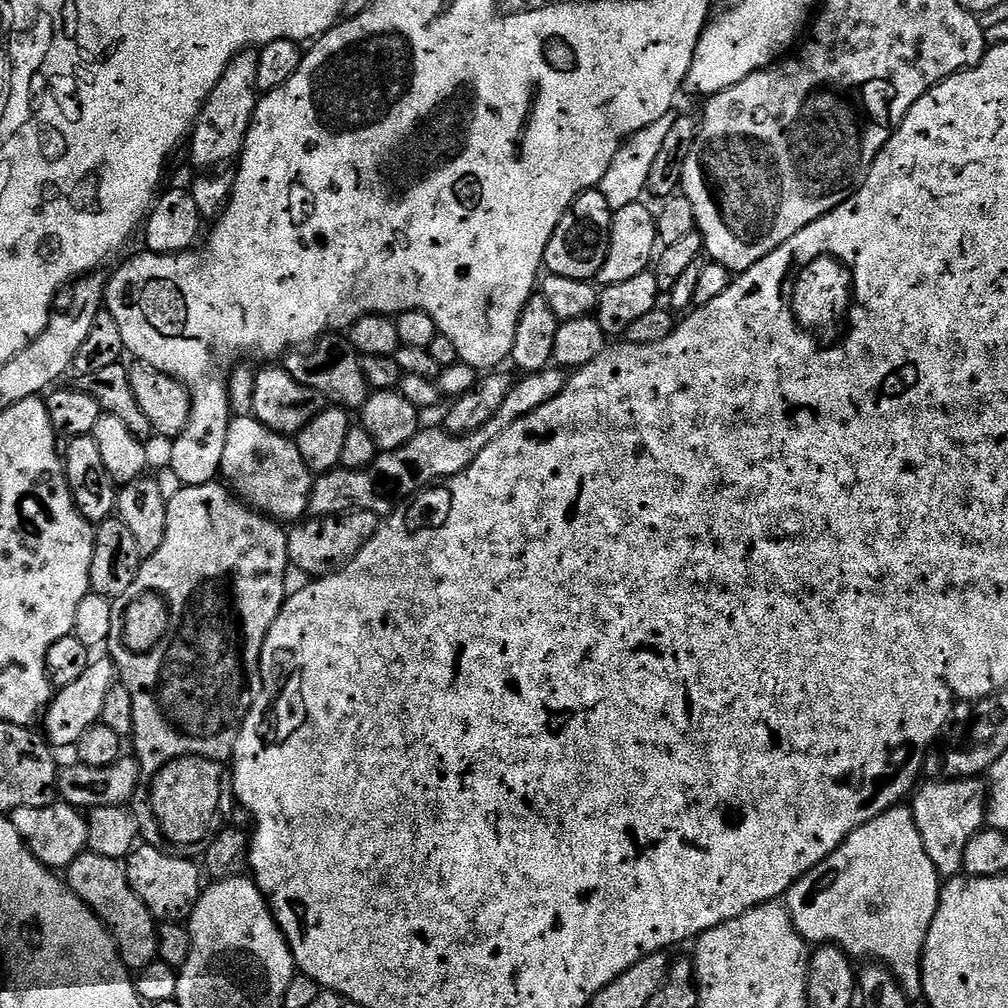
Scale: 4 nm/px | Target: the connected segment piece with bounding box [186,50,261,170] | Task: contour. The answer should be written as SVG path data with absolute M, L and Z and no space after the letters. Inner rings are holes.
M249 50L247 52L239 52L237 56L232 58L230 66L226 66L226 74L222 74L222 78L218 78L218 82L214 86L214 90L210 90L210 98L206 98L204 108L198 114L195 124L192 125L190 139L187 141L186 149L192 155L192 164L196 170L220 170L237 159L240 151L244 148L246 142L246 134L252 125L254 118L254 110L256 104L260 101L261 93L257 92L258 86L258 58L259 51Z

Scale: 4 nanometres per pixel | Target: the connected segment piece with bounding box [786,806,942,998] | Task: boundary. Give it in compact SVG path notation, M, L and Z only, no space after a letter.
M897 806L891 808L890 810L886 810L882 815L878 818L874 818L870 822L866 822L862 826L858 826L858 830L854 830L844 841L837 846L836 849L833 850L830 855L828 855L823 862L821 862L818 866L814 866L810 871L802 877L801 880L796 881L795 884L792 885L791 888L788 889L786 893L786 907L788 909L788 913L790 914L790 918L794 922L794 926L798 930L798 934L803 940L807 940L809 945L819 946L821 944L836 944L842 951L844 951L847 956L851 956L853 958L859 958L859 956L865 956L863 959L868 962L879 962L884 965L884 967L889 968L893 974L896 976L897 980L899 980L900 985L904 988L904 993L908 995L910 998L916 998L921 995L922 989L920 987L920 959L924 957L924 943L926 942L926 938L930 934L930 926L932 925L932 919L934 918L934 914L938 910L938 906L940 905L940 890L942 887L942 878L938 874L938 870L934 866L934 862L930 862L930 854L926 854L926 846L922 846L922 834L918 834L918 826L914 822L914 818L912 817L912 809L908 806Z

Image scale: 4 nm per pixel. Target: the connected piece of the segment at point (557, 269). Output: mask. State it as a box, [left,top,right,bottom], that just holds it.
[543,190,613,281]

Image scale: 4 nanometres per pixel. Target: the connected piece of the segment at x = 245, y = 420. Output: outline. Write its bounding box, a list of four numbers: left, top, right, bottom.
[220,416,313,522]

